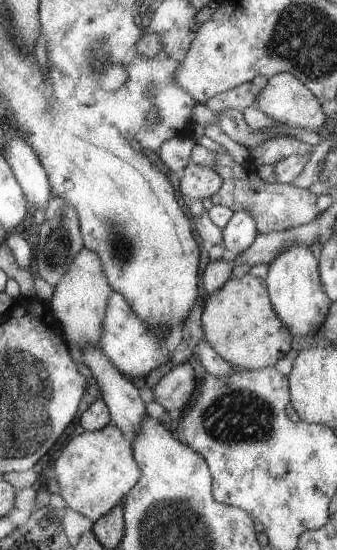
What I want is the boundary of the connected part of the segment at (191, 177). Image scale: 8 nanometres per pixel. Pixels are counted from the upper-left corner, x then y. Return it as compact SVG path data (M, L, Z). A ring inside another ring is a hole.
M190 163L184 170L179 186L181 194L188 200L212 198L224 186L223 175L214 168Z

